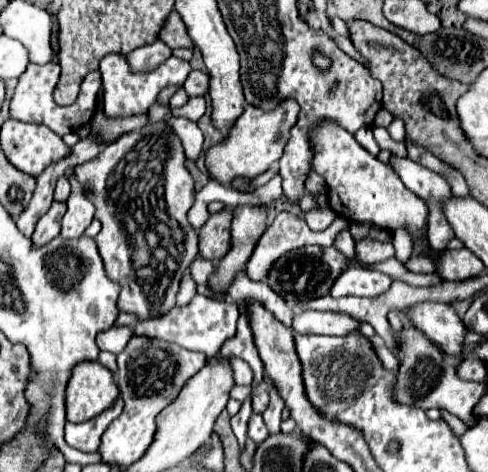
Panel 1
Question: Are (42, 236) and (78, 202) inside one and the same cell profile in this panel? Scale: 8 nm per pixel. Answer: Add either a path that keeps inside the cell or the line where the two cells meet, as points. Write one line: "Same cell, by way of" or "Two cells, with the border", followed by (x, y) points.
Two cells, with the border (60, 236), (63, 215), (65, 215), (65, 213), (67, 212), (67, 202)

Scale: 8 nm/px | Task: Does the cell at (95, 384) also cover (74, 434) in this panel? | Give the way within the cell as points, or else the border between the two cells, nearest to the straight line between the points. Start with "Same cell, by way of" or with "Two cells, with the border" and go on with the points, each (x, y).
Two cells, with the border (68, 422), (81, 424), (85, 421), (93, 420), (95, 417), (101, 416), (101, 413), (113, 408), (113, 405), (116, 405), (117, 399), (120, 396)

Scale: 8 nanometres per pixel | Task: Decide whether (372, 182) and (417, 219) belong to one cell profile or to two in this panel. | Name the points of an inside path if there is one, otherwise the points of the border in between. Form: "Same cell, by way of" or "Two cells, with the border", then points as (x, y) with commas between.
Same cell, by way of (393, 200)

